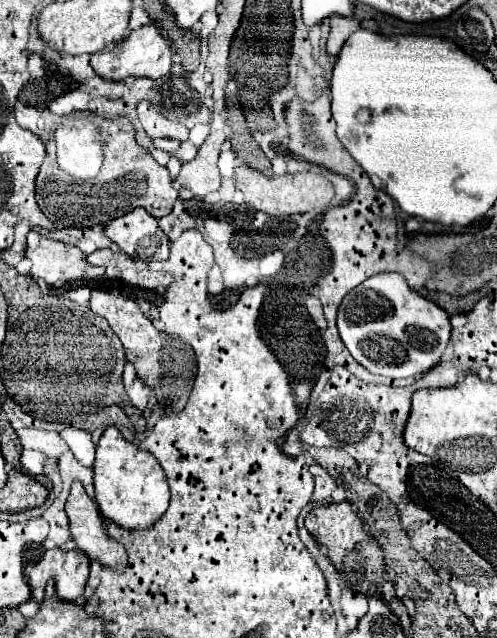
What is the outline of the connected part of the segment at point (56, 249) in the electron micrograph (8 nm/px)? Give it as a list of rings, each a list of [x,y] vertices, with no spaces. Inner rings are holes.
[[[30,232],[26,238],[24,258],[32,262],[30,276],[42,278],[50,286],[62,286],[70,280],[98,278],[102,268],[94,268],[86,262],[76,246],[66,246],[56,240],[48,240],[38,232]]]

